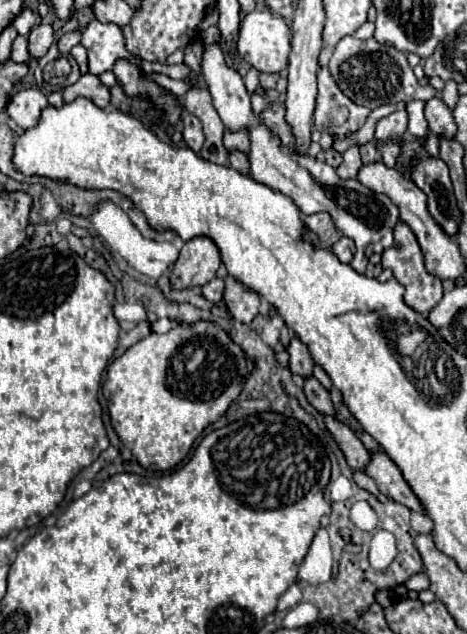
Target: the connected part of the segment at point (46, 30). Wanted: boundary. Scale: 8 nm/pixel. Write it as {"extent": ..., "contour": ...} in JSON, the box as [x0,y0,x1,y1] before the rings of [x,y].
{"extent":[29,23,53,59],"contour":[[[41,23],[41,25],[31,29],[31,33],[29,33],[29,53],[31,53],[31,57],[35,57],[35,59],[43,57],[49,51],[51,43],[53,43],[53,27],[51,25]]]}

